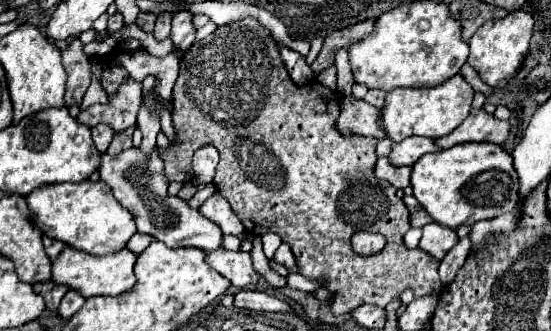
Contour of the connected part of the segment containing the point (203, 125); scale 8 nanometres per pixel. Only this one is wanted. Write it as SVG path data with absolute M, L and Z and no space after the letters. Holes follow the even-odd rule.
M244 17L220 25L212 35L196 41L182 57L172 97L172 121L178 143L172 143L170 149L160 149L168 181L186 181L188 173L192 180L194 173L189 170L192 170L194 151L204 145L214 145L220 153L214 185L230 201L246 233L264 235L272 231L280 235L296 255L298 273L310 279L326 279L326 289L334 293L330 301L334 315L350 313L364 303L386 307L408 287L416 297L440 291L440 261L422 249L408 249L404 245L404 233L410 229L410 213L396 195L396 187L374 175L378 141L372 137L344 137L338 133L334 123L340 113L340 95L320 83L308 83L304 87L294 85L292 79L286 77L280 45L258 19ZM356 231L382 233L388 245L380 255L360 257L350 251L350 237Z

